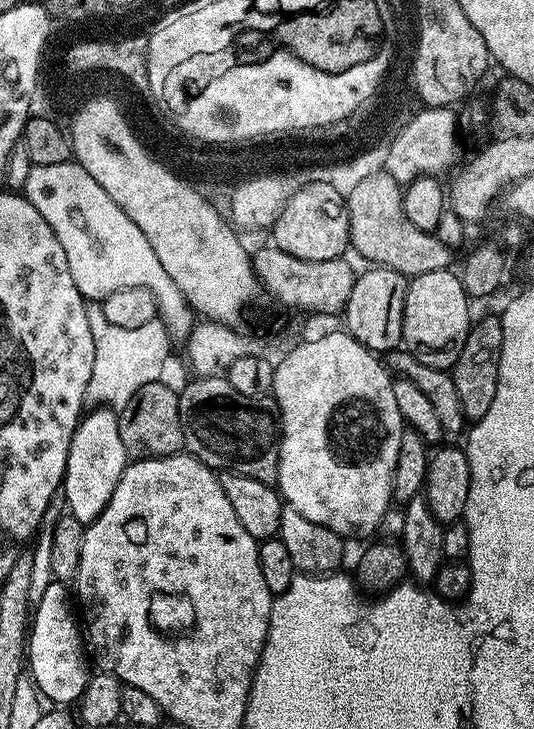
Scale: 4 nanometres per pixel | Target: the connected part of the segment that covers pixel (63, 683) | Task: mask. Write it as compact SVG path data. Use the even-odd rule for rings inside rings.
M59 582L50 584L42 602L34 608L26 641L26 668L30 676L32 672L32 680L36 683L35 691L45 701L53 700L56 703L53 705L56 706L75 705L84 693L90 675L90 667L88 668L87 662L84 661L86 640L82 635L82 624L74 608L72 613L71 604L73 608L74 596L69 585Z

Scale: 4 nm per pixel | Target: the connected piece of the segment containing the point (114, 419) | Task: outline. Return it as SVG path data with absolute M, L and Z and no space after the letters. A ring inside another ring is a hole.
M107 406L89 411L76 425L76 433L70 442L70 454L62 485L67 515L78 518L78 522L86 526L95 522L98 514L106 510L114 494L114 486L118 486L118 478L122 478L124 468L129 462L126 446L122 446L119 415Z

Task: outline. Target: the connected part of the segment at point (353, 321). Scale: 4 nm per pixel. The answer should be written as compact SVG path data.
M368 266L365 269L365 272L361 271L357 275L354 290L350 290L350 298L342 313L343 331L362 342L362 346L372 352L395 352L402 344L402 310L406 306L409 277L379 266Z

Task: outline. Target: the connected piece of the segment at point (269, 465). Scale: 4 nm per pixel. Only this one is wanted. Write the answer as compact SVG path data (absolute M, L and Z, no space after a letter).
M217 374L214 376L201 376L192 378L192 381L183 389L179 389L180 397L180 425L184 431L184 448L191 455L198 457L207 468L215 470L217 473L222 472L237 472L238 474L246 474L250 478L258 478L258 482L266 482L267 484L276 484L276 475L278 474L278 458L280 457L280 445L278 437L280 430L280 417L271 407L267 408L267 403L255 400L254 398L246 398L246 394L238 394L238 390L234 390L234 386L230 386L230 382L223 375Z

